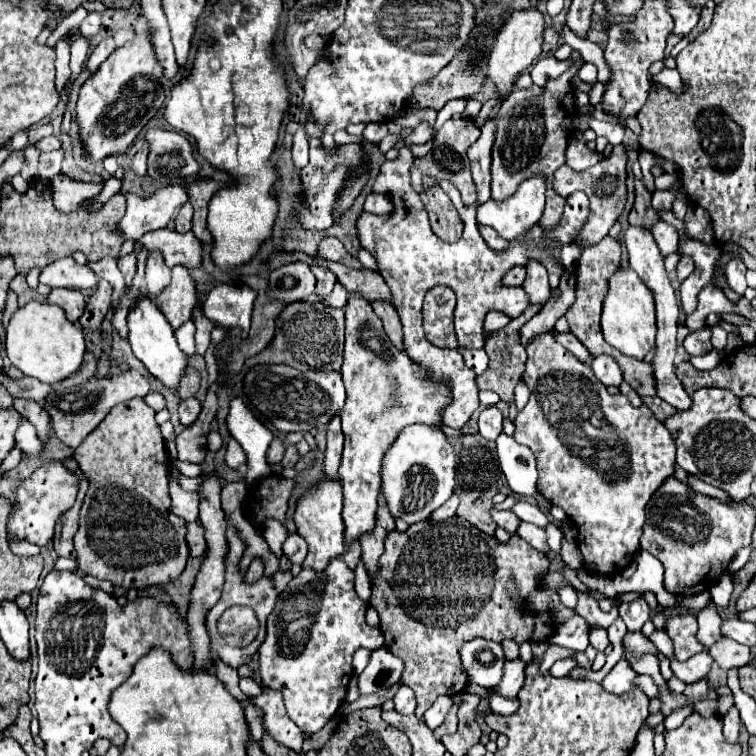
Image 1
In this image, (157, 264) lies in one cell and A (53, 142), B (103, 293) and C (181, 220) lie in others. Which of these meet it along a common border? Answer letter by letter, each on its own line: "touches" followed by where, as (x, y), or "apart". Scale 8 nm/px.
A: apart
B: apart
C: apart

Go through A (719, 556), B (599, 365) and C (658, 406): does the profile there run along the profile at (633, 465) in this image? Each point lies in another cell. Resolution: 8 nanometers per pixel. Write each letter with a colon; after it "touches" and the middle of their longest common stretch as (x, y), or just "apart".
A: touches (645, 509)
B: touches (596, 377)
C: touches (652, 412)

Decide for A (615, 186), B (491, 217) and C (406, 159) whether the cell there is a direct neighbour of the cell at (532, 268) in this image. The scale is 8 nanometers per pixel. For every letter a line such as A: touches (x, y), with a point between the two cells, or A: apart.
A: apart
B: apart
C: touches (526, 294)

